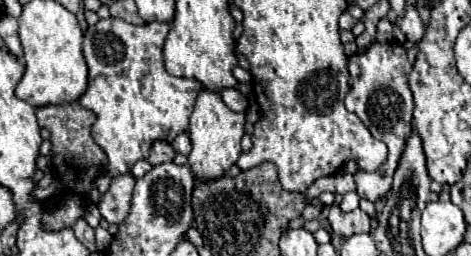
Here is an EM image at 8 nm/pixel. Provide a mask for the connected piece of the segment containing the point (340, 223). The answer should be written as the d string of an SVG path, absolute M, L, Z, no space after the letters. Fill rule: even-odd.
M336 203L330 207L328 223L330 223L332 231L344 239L352 237L356 233L368 233L370 231L370 217L362 209L354 209L352 213L342 213Z

